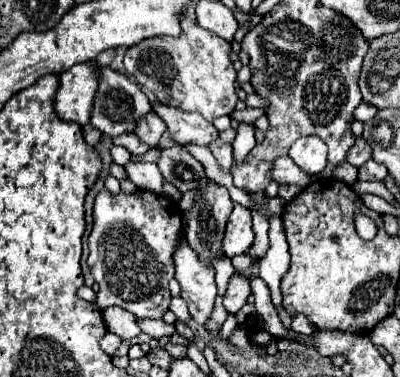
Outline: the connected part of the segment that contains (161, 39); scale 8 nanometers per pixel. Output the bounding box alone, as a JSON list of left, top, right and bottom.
[124,16,238,120]

